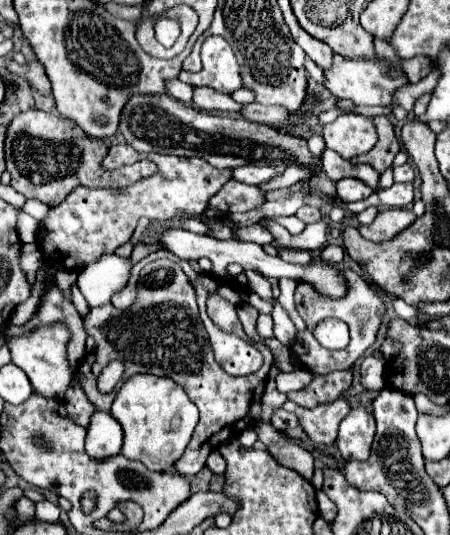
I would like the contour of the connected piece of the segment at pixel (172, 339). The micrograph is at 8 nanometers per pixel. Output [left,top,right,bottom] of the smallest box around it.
[78,258,272,476]

